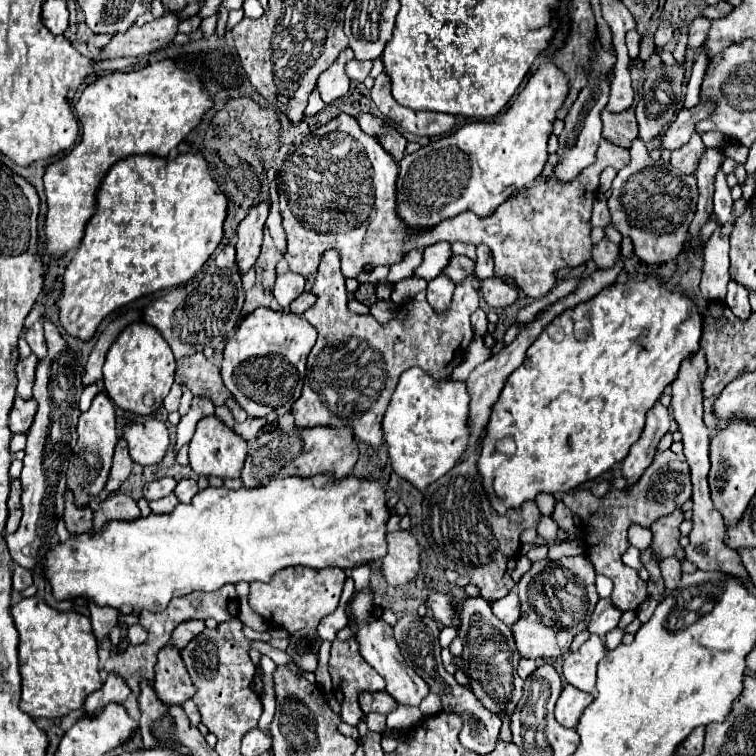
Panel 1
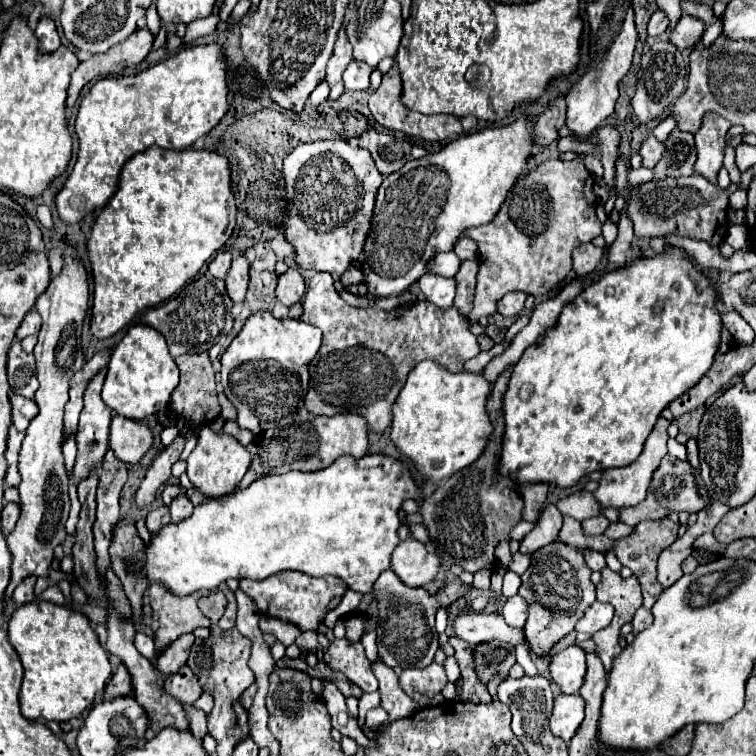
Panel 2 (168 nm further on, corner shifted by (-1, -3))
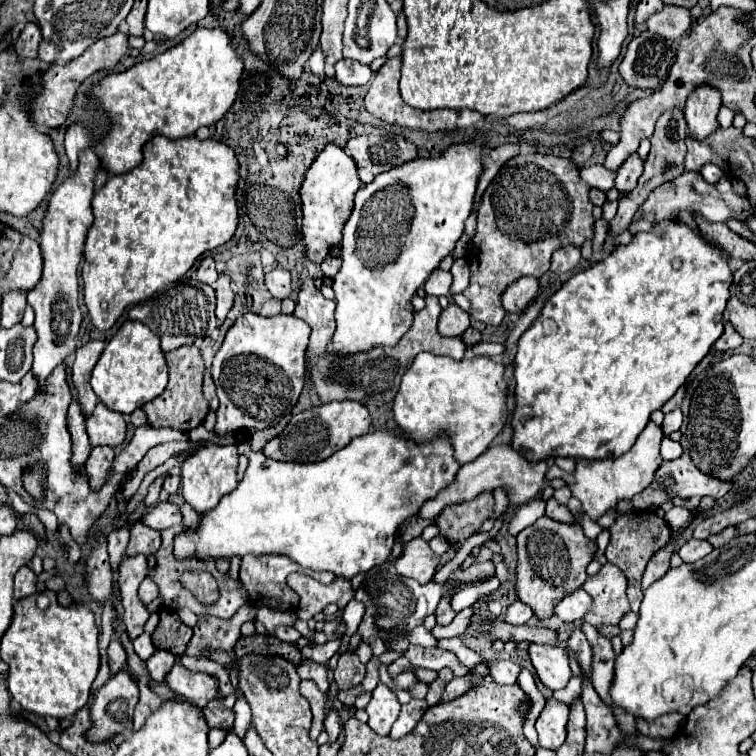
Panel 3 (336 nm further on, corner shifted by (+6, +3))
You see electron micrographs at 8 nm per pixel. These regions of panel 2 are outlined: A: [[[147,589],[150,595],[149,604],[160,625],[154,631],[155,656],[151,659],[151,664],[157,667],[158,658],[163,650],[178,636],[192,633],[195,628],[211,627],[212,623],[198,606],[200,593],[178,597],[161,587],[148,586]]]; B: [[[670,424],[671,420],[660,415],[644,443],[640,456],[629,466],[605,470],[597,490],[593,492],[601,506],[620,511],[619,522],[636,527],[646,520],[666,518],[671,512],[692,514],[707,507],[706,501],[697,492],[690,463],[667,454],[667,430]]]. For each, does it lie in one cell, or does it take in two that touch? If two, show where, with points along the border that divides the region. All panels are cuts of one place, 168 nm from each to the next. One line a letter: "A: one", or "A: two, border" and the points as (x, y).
A: one
B: two, border (666, 453), (651, 475), (644, 499), (619, 510)

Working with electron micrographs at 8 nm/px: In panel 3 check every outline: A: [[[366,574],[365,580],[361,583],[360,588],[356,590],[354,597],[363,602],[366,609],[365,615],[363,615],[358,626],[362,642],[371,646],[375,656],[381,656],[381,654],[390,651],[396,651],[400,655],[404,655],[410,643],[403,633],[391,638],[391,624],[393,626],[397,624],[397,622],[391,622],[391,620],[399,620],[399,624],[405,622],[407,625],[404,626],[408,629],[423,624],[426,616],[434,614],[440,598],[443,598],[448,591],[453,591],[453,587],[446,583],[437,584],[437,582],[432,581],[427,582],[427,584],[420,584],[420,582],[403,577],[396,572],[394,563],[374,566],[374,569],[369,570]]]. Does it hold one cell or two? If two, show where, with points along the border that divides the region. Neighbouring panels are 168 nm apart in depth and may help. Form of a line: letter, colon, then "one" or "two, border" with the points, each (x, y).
A: one

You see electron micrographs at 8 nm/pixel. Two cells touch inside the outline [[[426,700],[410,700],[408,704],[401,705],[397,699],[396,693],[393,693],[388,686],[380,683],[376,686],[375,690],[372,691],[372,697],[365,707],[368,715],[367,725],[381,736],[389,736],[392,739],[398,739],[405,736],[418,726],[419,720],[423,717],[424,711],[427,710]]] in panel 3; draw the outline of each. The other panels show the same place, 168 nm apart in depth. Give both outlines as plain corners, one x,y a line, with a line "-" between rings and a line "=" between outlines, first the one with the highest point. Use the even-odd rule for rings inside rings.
380,683
372,691
372,697
365,707
368,715
367,725
381,736
389,735
393,723
399,717
401,703
388,686
=
410,700
408,704
402,705
399,717
393,723
389,731
389,738
398,739
405,736
418,726
419,720
423,717
424,711
427,710
426,700

